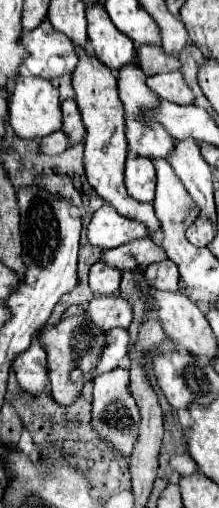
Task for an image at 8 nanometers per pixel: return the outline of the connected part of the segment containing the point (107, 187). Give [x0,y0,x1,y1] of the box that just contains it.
[72,48,162,240]

